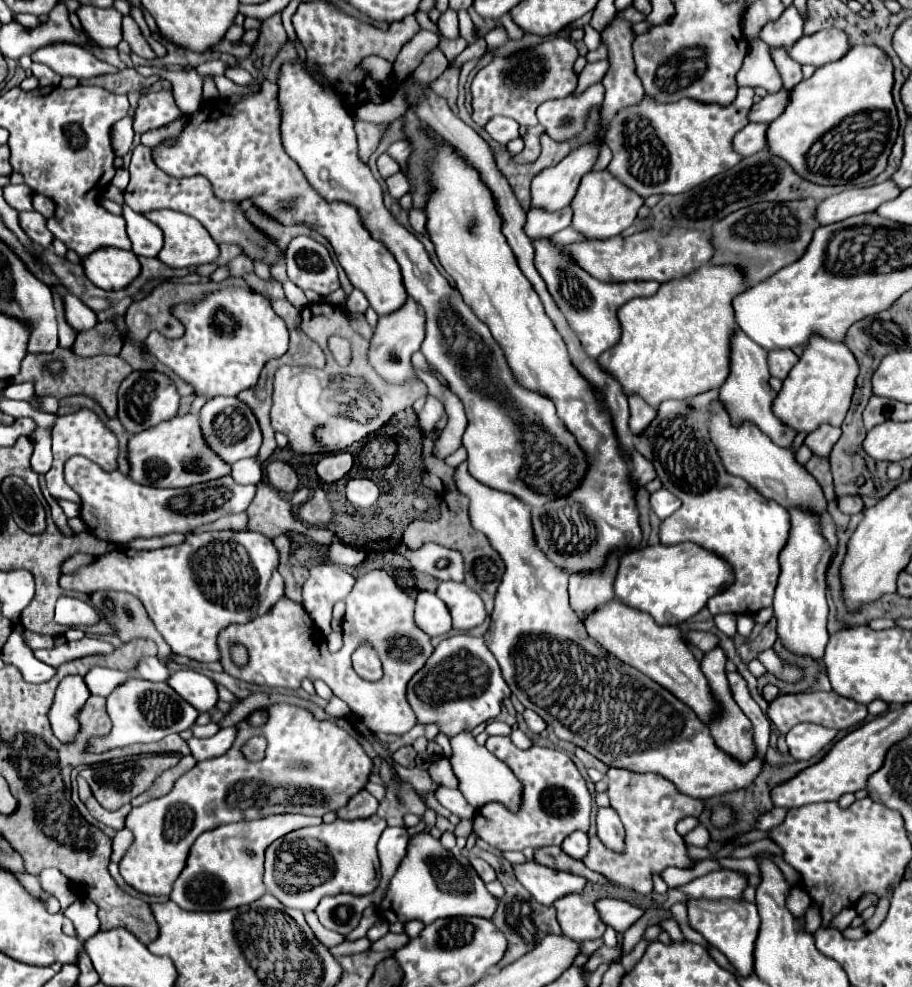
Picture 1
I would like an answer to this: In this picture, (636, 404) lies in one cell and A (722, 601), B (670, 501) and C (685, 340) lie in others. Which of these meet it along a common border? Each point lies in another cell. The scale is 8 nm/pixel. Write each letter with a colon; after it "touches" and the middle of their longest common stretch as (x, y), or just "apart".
A: touches (649, 424)
B: apart
C: touches (643, 401)

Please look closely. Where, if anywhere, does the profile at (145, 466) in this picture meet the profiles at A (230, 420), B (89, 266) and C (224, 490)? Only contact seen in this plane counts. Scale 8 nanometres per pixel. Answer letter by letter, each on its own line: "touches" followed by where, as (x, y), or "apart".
A: touches (207, 444)
B: apart
C: touches (176, 487)

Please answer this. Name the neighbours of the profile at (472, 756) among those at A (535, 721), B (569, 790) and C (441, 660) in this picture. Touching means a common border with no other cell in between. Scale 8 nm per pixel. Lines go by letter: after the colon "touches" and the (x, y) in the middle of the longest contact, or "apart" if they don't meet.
A: apart
B: touches (513, 775)
C: touches (461, 731)

